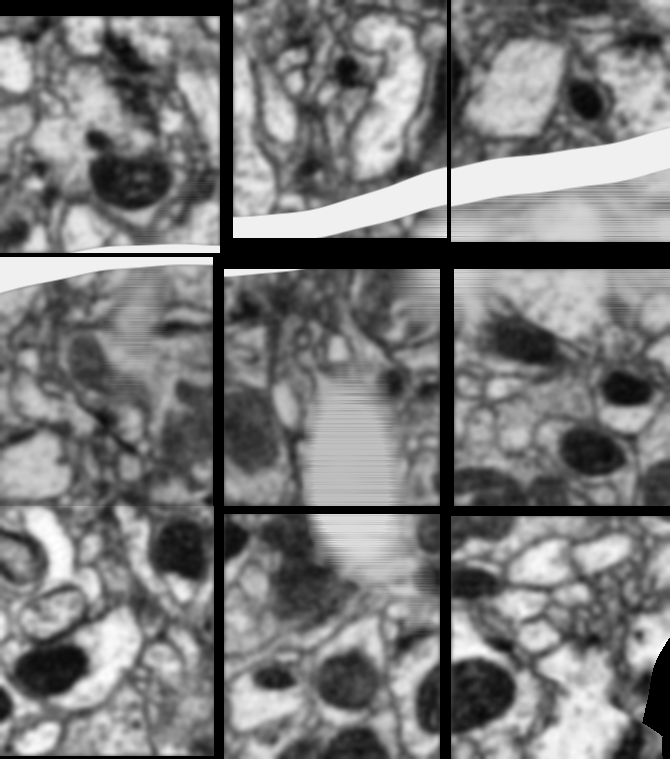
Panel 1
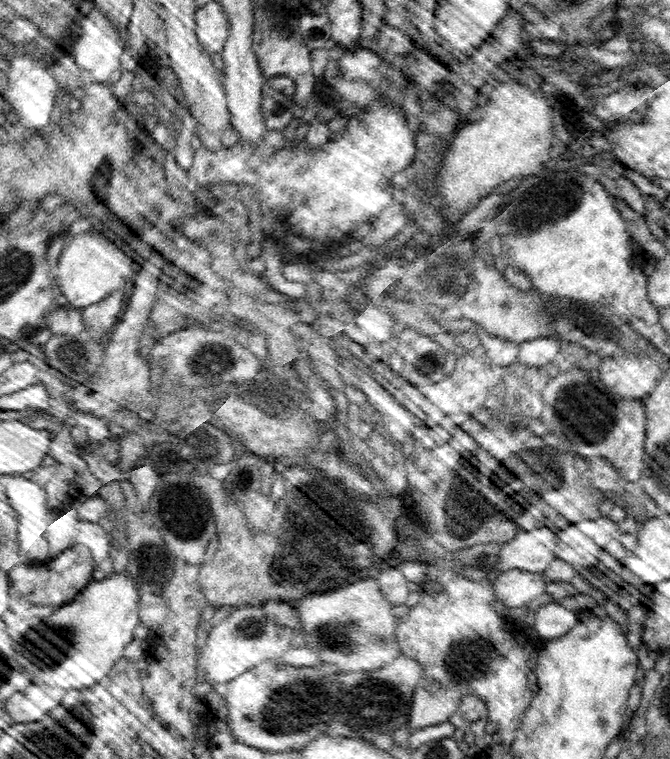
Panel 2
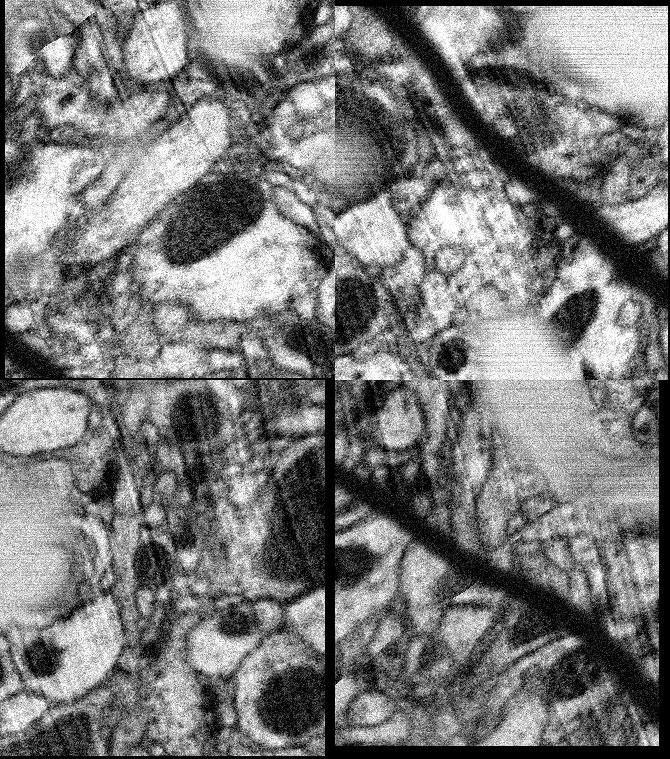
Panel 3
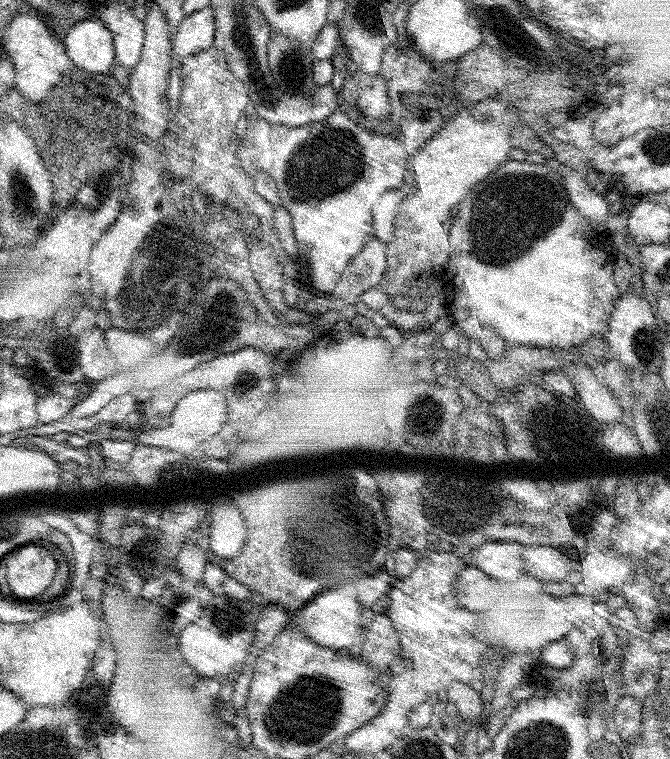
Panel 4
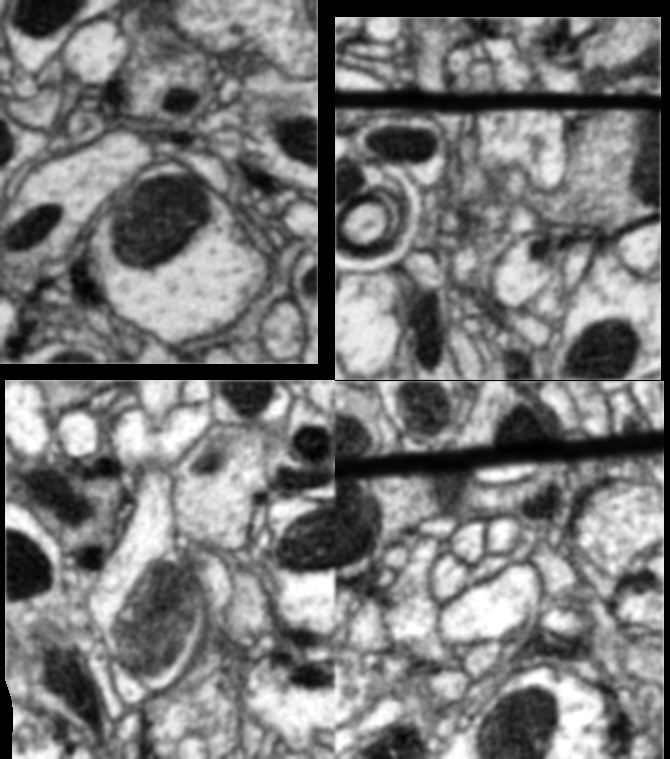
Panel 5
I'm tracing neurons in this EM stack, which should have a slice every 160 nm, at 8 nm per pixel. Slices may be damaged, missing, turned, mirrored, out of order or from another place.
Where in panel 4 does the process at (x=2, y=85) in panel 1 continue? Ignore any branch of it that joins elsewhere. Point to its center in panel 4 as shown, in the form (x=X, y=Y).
(x=40, y=58)

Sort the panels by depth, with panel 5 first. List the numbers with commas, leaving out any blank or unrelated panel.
5, 4, 3, 2, 1

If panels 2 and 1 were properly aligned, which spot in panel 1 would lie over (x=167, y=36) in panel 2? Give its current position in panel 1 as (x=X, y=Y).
(x=159, y=20)

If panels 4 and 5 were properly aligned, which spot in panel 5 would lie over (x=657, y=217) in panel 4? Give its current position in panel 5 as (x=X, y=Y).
(x=312, y=220)

